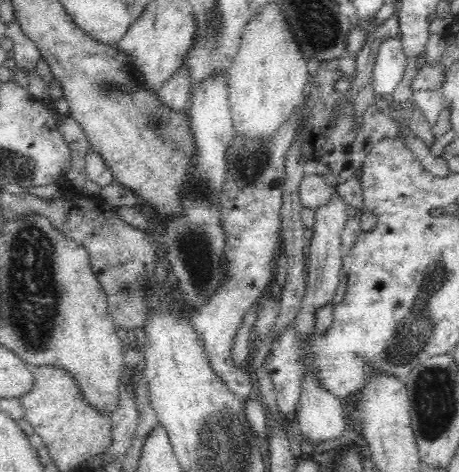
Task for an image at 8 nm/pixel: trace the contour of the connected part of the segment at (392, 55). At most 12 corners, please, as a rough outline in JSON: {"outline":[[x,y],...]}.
{"outline":[[399,37],[382,42],[370,82],[374,100],[393,94],[406,72]]}

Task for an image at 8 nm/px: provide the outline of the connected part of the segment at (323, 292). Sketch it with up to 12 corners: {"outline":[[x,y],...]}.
{"outline":[[334,195],[315,210],[306,294],[293,321],[314,330],[344,271],[346,204]]}

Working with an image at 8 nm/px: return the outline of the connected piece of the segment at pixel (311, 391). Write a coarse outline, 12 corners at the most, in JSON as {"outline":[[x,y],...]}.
{"outline":[[310,373],[297,408],[313,449],[346,430],[342,400]]}

